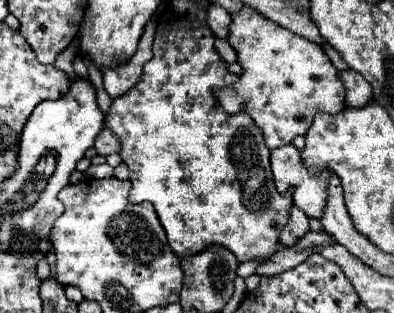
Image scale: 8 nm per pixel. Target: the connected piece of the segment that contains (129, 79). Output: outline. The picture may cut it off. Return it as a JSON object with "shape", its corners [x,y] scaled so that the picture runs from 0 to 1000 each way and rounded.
{"shape":[[[391,61],[371,80],[365,112],[350,137],[350,163],[335,176],[335,188],[294,220],[269,220],[264,227],[264,284],[269,297],[294,316],[299,304],[320,304],[360,240],[360,214],[371,195],[386,188],[386,131],[391,131]]]}

